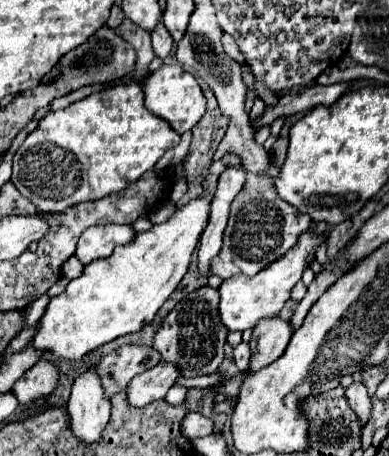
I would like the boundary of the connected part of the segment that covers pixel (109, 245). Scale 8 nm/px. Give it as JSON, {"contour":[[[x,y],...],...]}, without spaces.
{"contour":[[[132,225],[90,227],[82,233],[76,255],[84,265],[94,259],[106,259],[118,245],[128,245],[128,241],[134,241],[134,235],[136,231],[132,229]]]}

